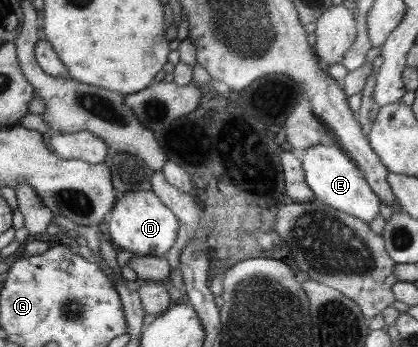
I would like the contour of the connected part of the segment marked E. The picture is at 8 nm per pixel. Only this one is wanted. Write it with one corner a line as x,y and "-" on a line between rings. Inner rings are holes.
322,142
298,153
305,182
317,199
341,212
350,214
367,225
377,218
380,206
379,198
365,182
362,172
355,166
355,162
346,156
340,146
334,142

